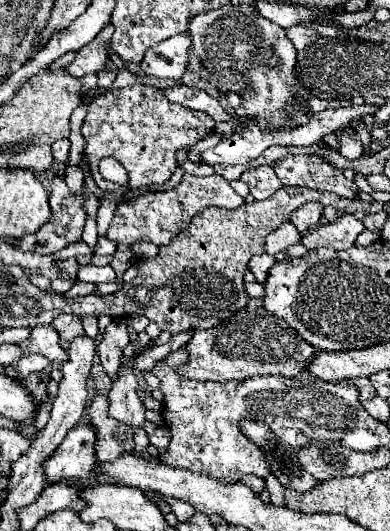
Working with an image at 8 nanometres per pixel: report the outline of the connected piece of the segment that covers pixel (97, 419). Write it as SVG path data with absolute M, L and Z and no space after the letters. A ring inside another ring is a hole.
M105 394L95 396L87 408L89 424L93 424L97 430L95 452L99 462L113 462L117 460L117 456L133 454L133 446L135 446L133 430L109 418L107 408L109 408L109 398Z

